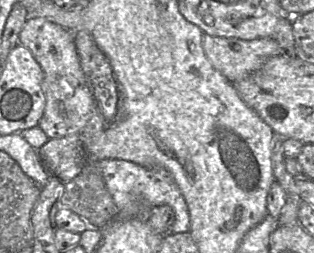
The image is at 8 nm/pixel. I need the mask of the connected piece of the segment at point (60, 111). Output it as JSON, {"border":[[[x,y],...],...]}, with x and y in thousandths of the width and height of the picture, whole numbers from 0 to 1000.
{"border":[[[89,67],[64,126],[61,166],[99,202],[137,281],[143,423],[124,502],[156,545],[252,530],[290,466],[306,395],[258,265],[236,130],[146,71]]]}

